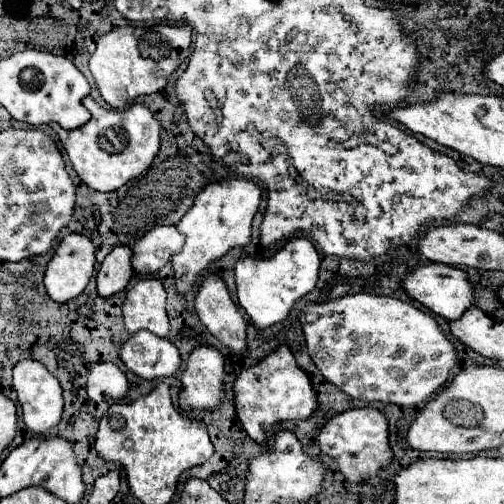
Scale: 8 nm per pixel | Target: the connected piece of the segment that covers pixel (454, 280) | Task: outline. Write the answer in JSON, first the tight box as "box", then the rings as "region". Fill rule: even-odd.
{"box":[402,261,474,321],"region":[[[426,261],[422,265],[418,265],[416,269],[412,269],[404,281],[402,281],[402,287],[404,291],[418,303],[422,303],[426,309],[434,311],[436,315],[448,319],[448,321],[454,321],[454,319],[460,319],[460,315],[470,307],[474,305],[474,291],[472,291],[472,285],[468,283],[468,277],[462,269],[456,269],[454,265],[442,265],[442,263],[432,263],[432,261]]]}

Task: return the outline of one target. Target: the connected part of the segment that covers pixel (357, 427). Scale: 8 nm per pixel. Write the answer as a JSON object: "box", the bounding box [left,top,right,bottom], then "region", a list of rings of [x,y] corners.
{"box":[318,407,392,483],"region":[[[356,407],[334,415],[318,435],[318,445],[340,469],[350,483],[378,483],[378,471],[392,461],[392,449],[388,445],[388,421],[374,407]]]}

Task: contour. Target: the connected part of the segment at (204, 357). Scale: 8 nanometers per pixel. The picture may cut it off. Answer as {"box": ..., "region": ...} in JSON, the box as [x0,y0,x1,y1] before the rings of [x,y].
{"box":[180,345,224,409],"region":[[[200,345],[192,349],[186,369],[182,371],[180,407],[190,409],[214,409],[220,405],[224,391],[224,357],[212,345]]]}

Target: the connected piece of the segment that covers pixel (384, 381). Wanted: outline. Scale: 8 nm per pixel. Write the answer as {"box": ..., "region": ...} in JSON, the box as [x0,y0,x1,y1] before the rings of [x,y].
{"box":[302,293,456,407],"region":[[[356,293],[340,299],[328,299],[324,303],[310,303],[304,310],[302,329],[308,353],[314,365],[322,371],[324,379],[350,397],[366,403],[382,401],[400,407],[414,407],[436,393],[436,389],[446,383],[450,369],[456,365],[454,347],[442,335],[436,321],[410,303],[392,297]]]}

